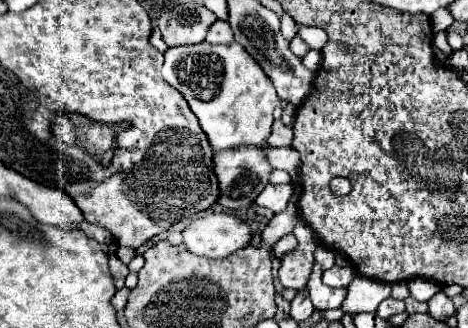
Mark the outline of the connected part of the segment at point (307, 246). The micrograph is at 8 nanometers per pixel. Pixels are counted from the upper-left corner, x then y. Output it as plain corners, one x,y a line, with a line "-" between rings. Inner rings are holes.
300,221
292,233
298,239
298,245
294,251
290,251
290,255
282,255
278,277
284,287
300,290
308,283
318,243
304,221

